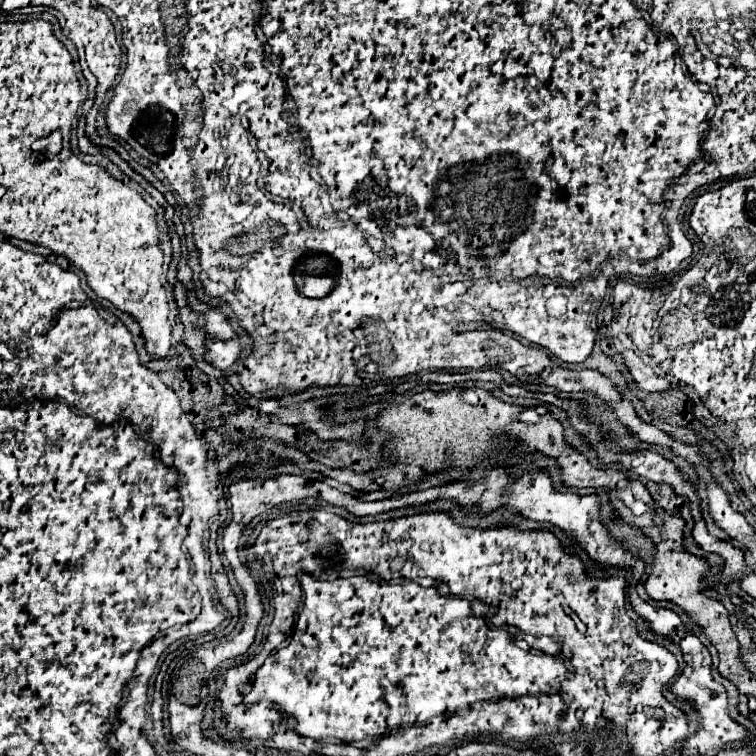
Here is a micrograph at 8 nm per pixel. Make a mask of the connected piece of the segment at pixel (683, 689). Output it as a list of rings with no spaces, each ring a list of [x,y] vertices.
[[[687,633],[687,643],[683,641],[679,645],[681,645],[683,657],[685,657],[685,667],[683,667],[683,673],[679,675],[679,679],[675,679],[675,683],[669,687],[669,691],[675,693],[677,699],[691,703],[699,713],[699,717],[697,717],[699,727],[693,735],[689,735],[689,739],[685,739],[685,749],[697,751],[699,755],[707,755],[711,751],[717,751],[717,747],[745,739],[747,731],[739,723],[731,721],[729,713],[727,713],[727,693],[725,693],[723,685],[719,685],[711,679],[711,655],[709,655],[709,651],[691,633]]]

